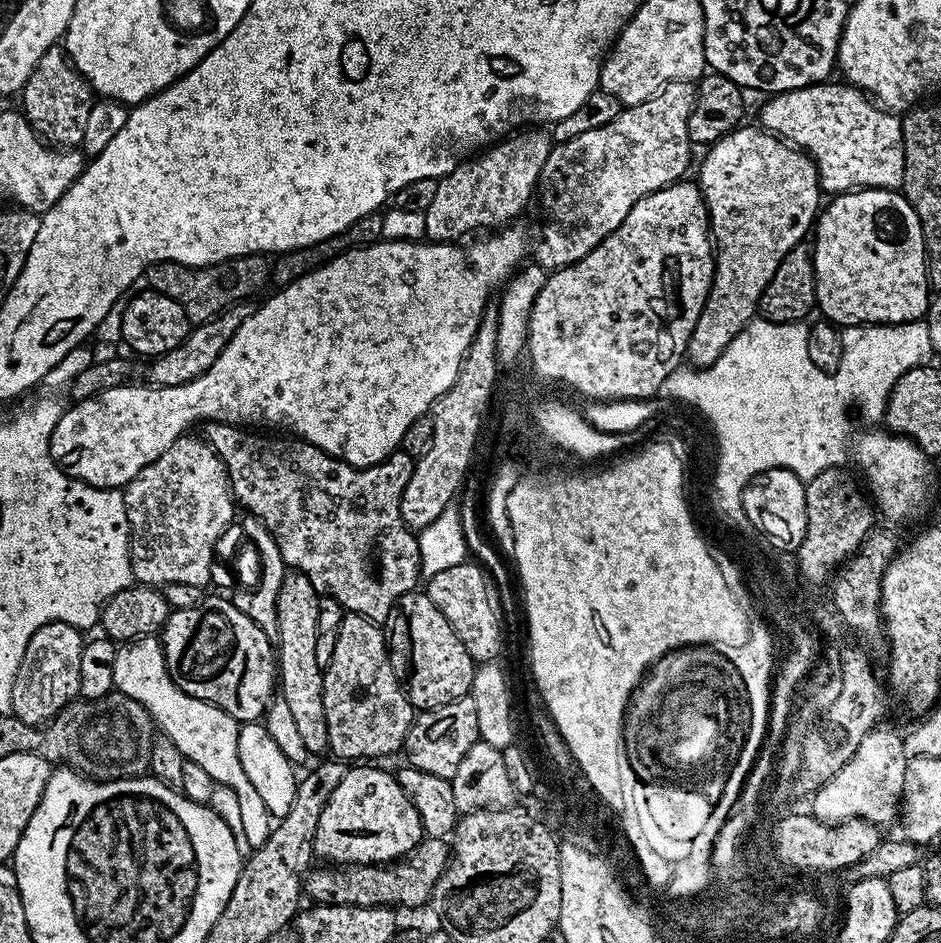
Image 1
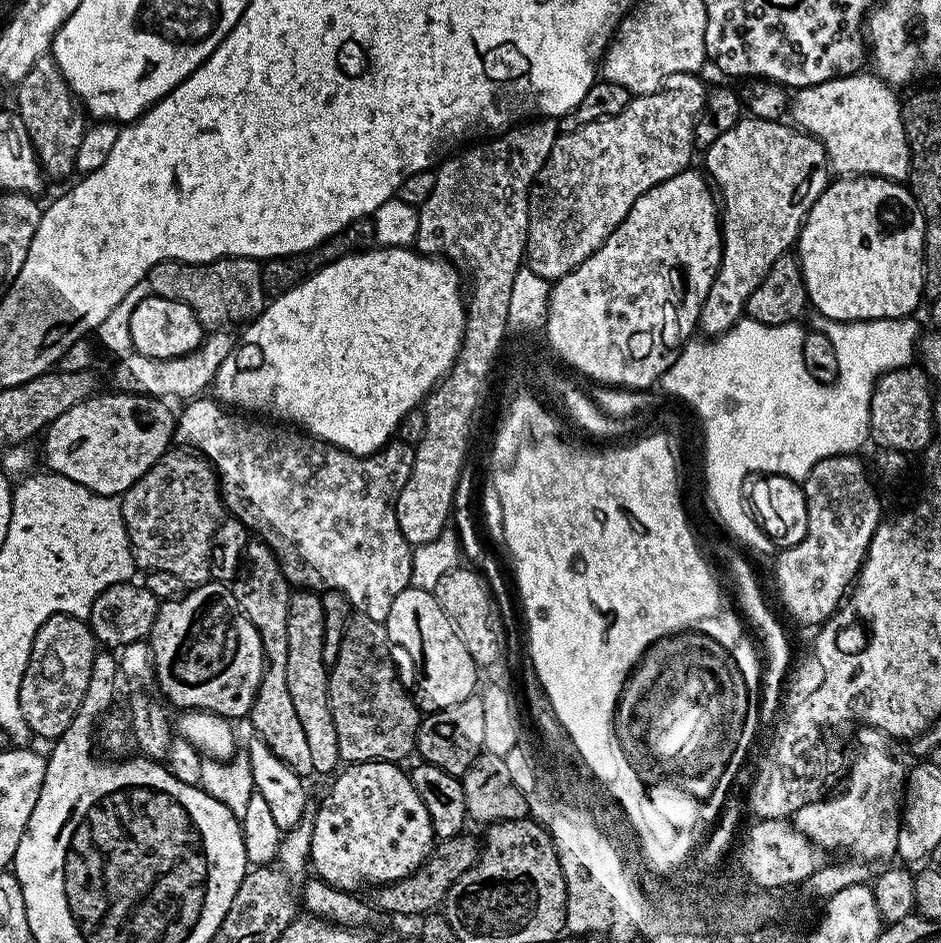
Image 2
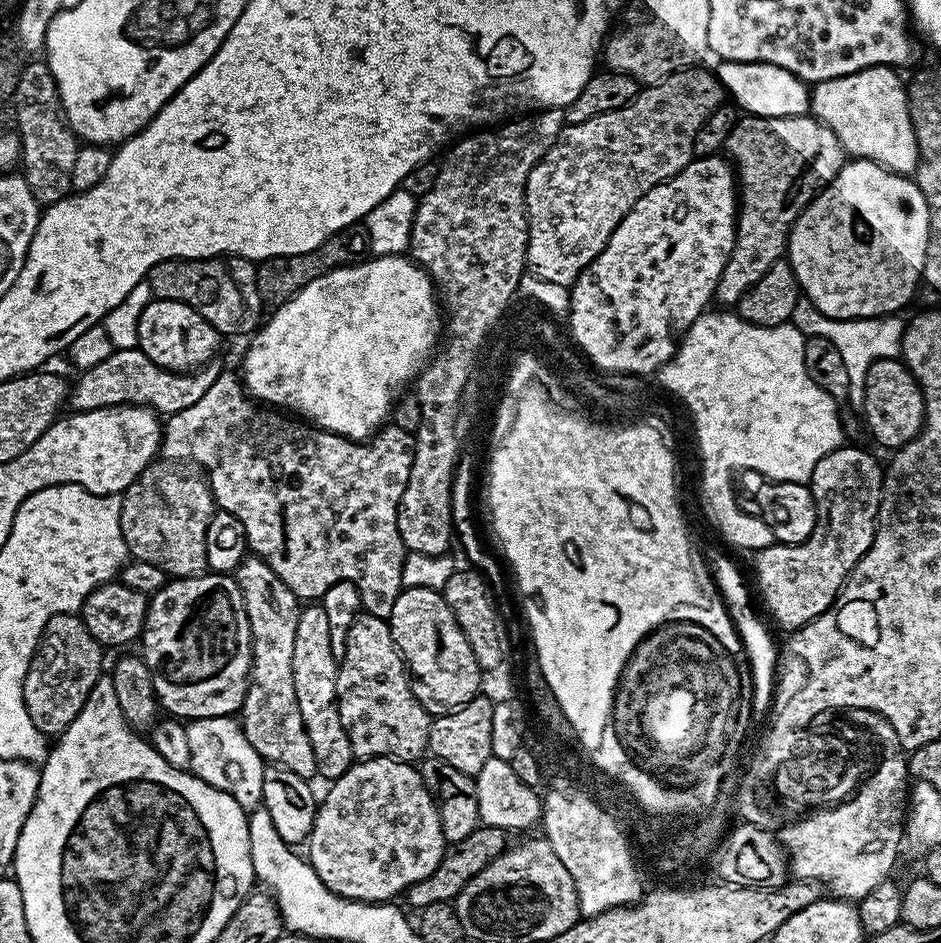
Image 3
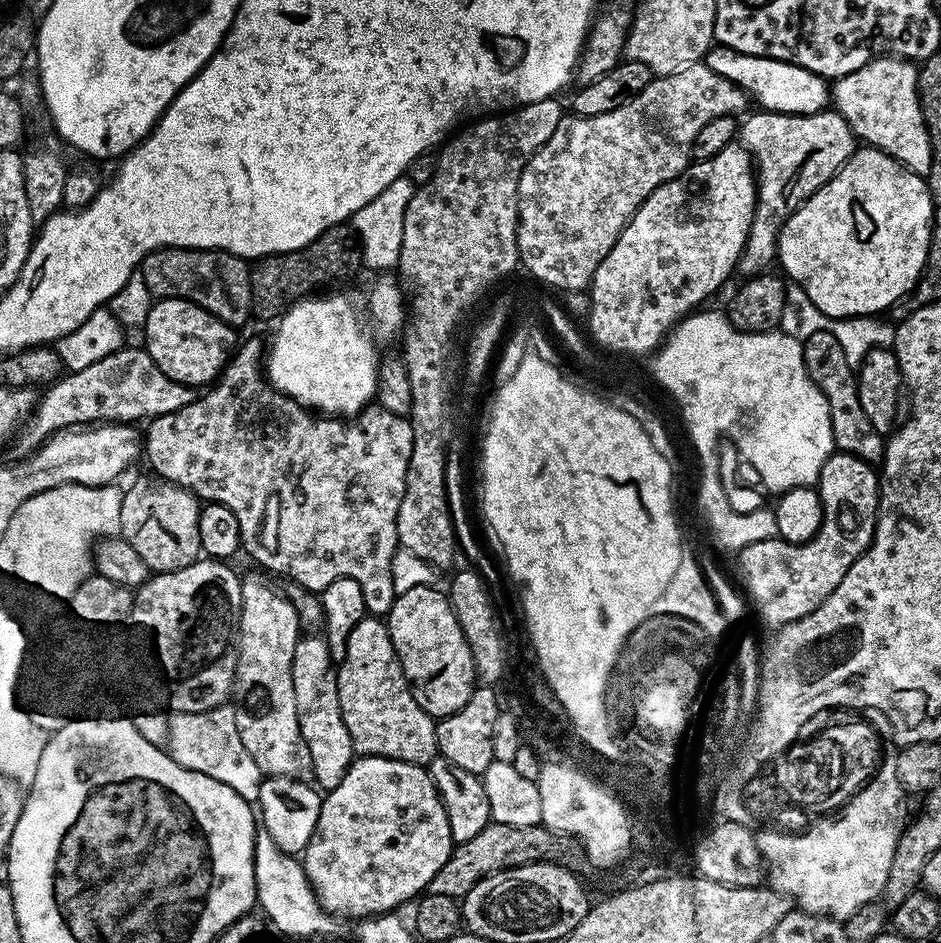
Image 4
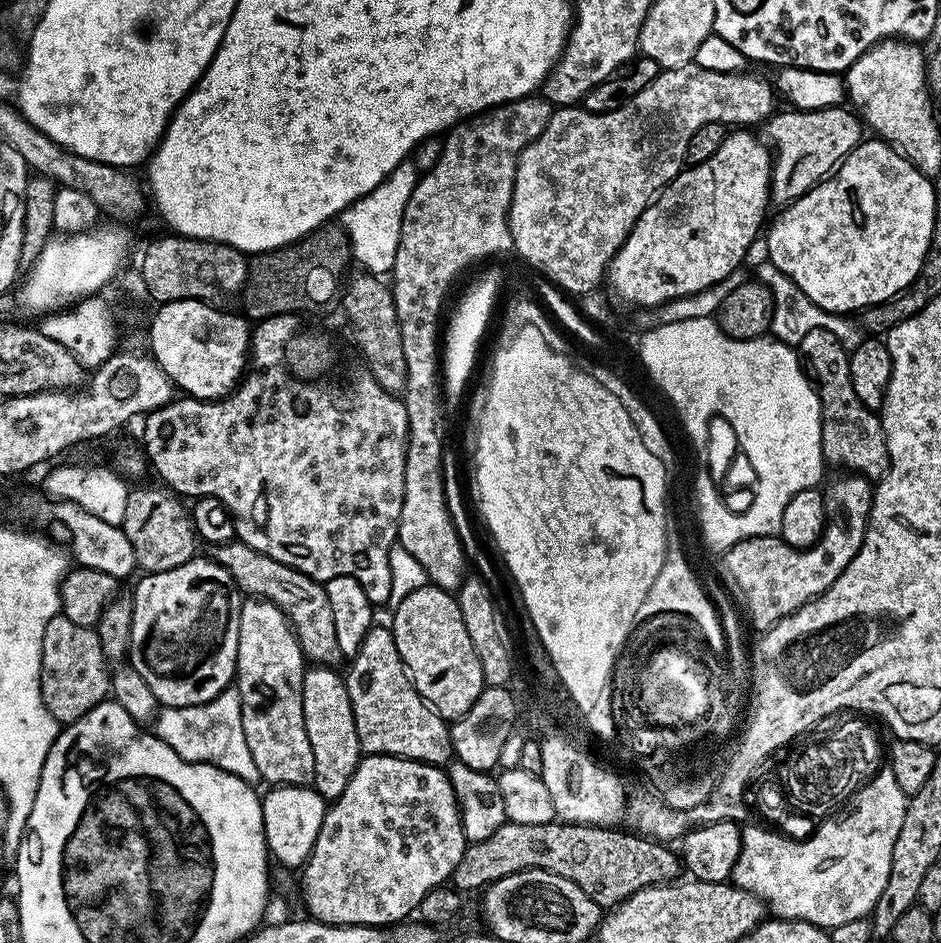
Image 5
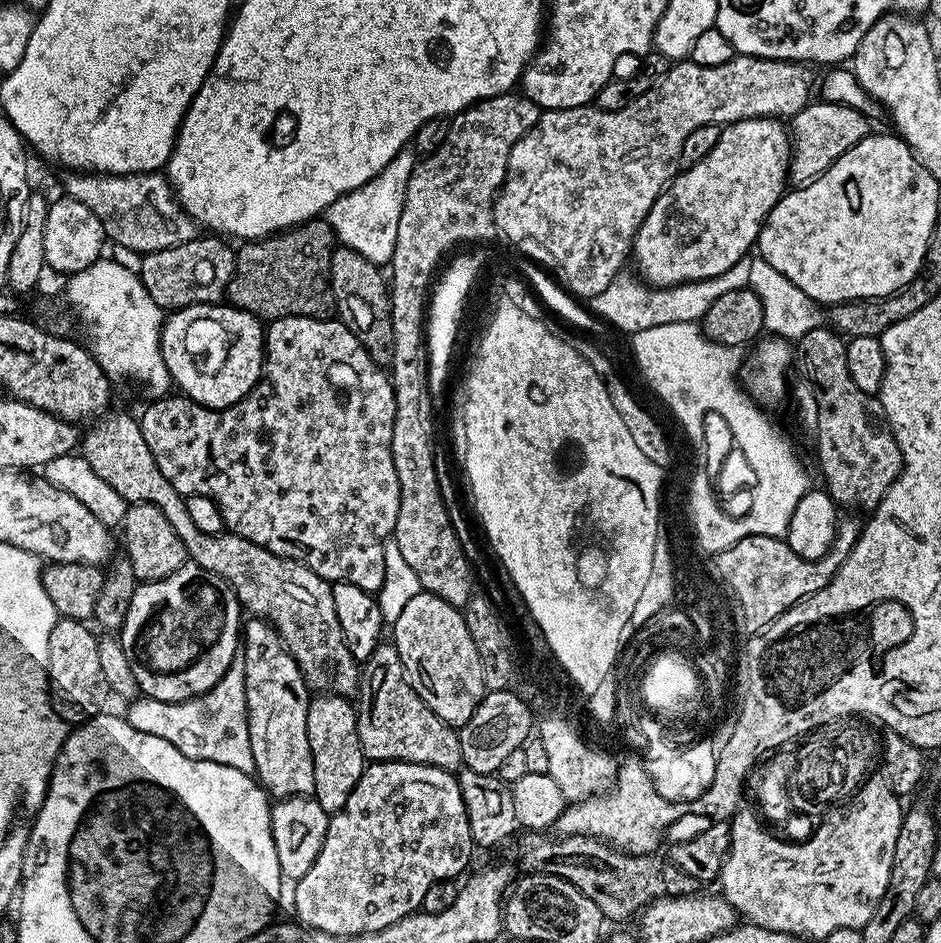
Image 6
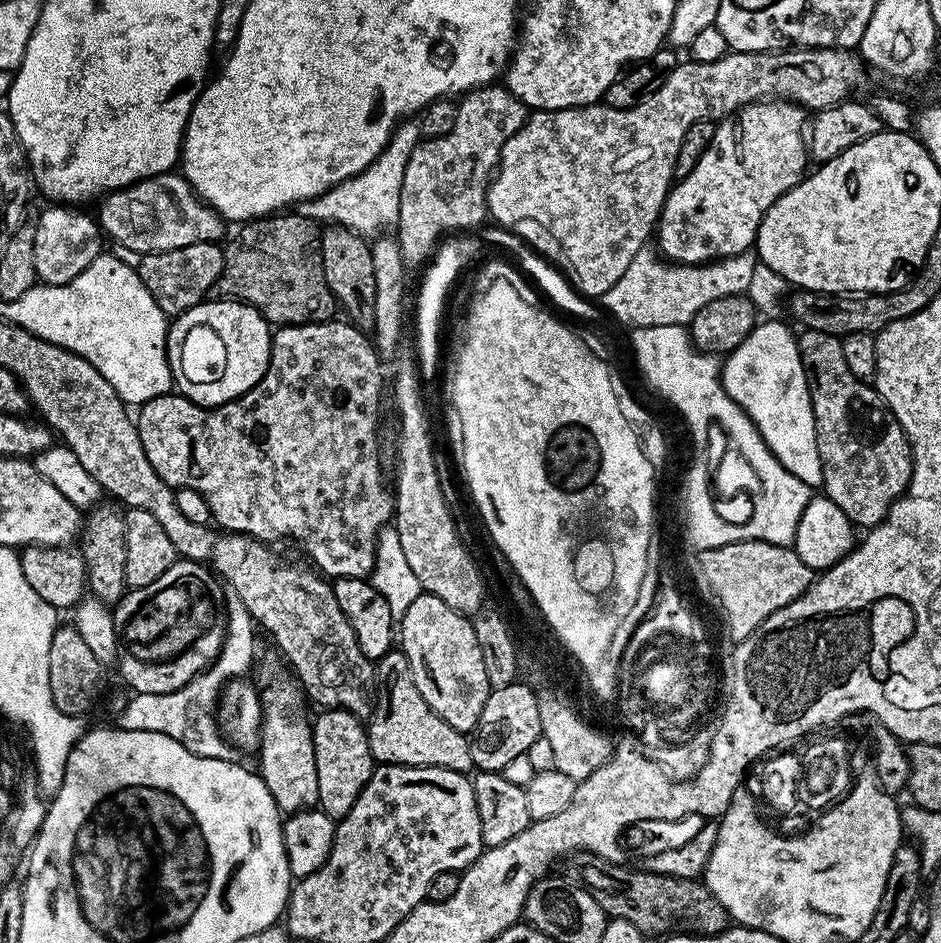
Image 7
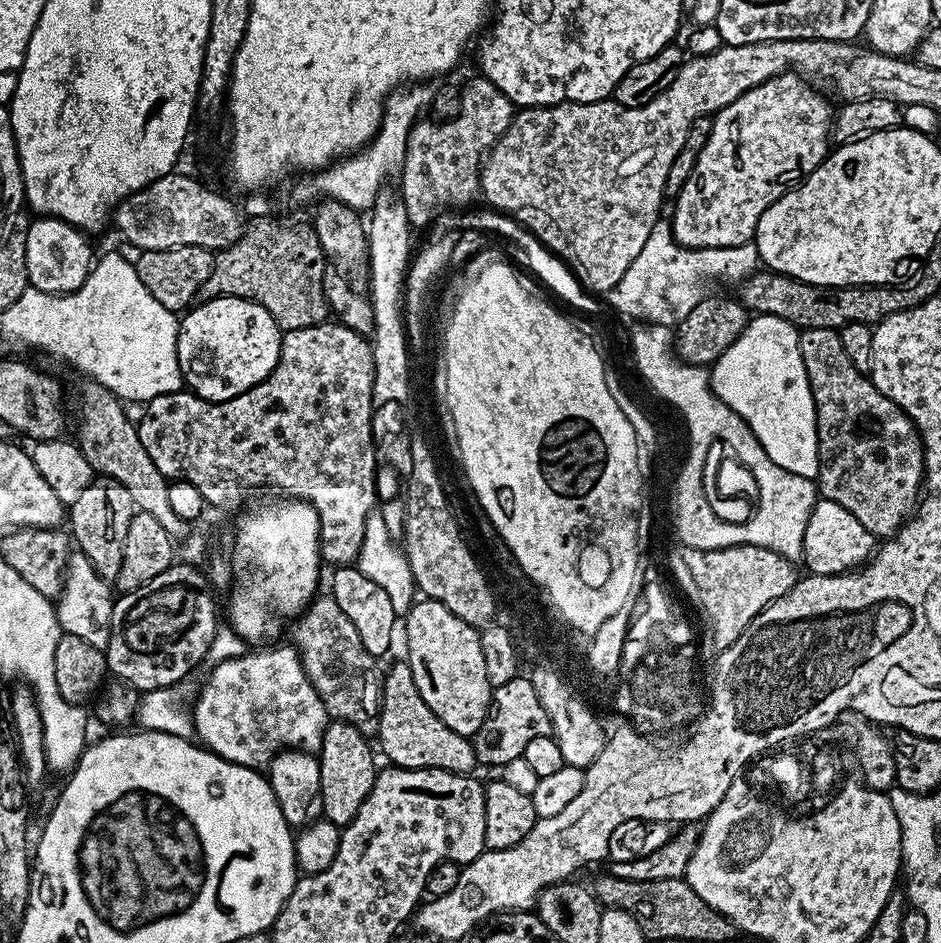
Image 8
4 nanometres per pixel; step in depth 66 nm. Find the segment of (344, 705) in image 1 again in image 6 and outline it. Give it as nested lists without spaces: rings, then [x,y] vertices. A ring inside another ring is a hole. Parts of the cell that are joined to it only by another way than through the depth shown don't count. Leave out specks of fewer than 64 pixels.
[[[381,642],[374,650],[374,654],[370,654],[370,658],[363,661],[358,689],[356,725],[360,745],[369,761],[401,760],[407,764],[428,764],[432,768],[441,768],[451,773],[455,773],[463,765],[462,746],[457,729],[453,725],[442,722],[442,718],[438,718],[438,714],[434,714],[434,710],[430,710],[426,702],[418,698],[418,694],[412,689],[412,683],[408,681],[408,675],[404,672],[404,663],[396,645],[391,642]]]

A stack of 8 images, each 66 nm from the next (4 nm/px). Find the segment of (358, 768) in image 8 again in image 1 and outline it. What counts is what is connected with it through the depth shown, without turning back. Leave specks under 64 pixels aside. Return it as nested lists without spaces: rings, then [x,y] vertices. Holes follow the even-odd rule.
[[[293,571],[285,575],[278,594],[278,620],[280,638],[278,641],[278,692],[290,706],[290,714],[298,725],[302,742],[306,742],[309,754],[328,752],[328,727],[326,706],[322,704],[324,669],[318,666],[318,618],[320,617],[321,595],[314,590],[310,578]]]

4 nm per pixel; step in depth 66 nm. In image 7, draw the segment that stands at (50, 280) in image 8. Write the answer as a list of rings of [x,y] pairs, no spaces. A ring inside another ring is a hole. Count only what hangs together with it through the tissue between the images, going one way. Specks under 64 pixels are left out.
[[[48,206],[52,208],[43,209],[36,223],[36,233],[34,234],[34,270],[36,271],[36,279],[41,284],[65,284],[74,278],[78,278],[78,274],[82,274],[82,270],[86,270],[86,266],[90,266],[94,262],[94,258],[102,255],[100,248],[100,240],[102,241],[102,229],[95,219],[92,220],[76,206]]]

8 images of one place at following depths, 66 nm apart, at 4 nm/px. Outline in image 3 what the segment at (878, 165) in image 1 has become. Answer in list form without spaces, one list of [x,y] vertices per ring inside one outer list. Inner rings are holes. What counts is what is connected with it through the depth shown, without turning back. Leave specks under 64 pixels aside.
[[[879,64],[873,68],[864,68],[861,72],[855,72],[849,76],[839,76],[833,80],[823,81],[824,105],[818,110],[816,108],[814,115],[817,120],[830,126],[834,134],[838,134],[838,142],[842,142],[845,153],[849,157],[858,160],[873,160],[881,164],[883,168],[889,168],[891,172],[912,174],[920,164],[920,147],[910,118],[908,90],[905,81],[900,81],[900,76],[896,72],[899,71],[895,67]]]

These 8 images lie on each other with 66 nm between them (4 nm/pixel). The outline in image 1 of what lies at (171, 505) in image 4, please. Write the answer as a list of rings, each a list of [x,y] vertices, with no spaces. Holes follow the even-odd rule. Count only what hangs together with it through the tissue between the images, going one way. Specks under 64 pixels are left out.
[[[185,434],[178,438],[178,442],[174,442],[174,446],[170,446],[170,450],[166,450],[166,454],[162,454],[162,458],[154,458],[154,462],[150,462],[150,466],[146,466],[146,470],[142,470],[136,475],[129,484],[125,484],[122,491],[124,493],[124,501],[126,502],[126,518],[128,519],[128,535],[130,537],[130,547],[132,550],[132,575],[139,583],[149,586],[163,586],[170,582],[182,582],[186,586],[198,586],[204,588],[212,584],[212,562],[216,559],[216,543],[218,538],[222,538],[222,534],[234,523],[235,512],[238,512],[237,505],[234,503],[232,495],[232,483],[228,480],[228,468],[224,464],[223,458],[218,455],[207,439],[200,440],[196,434]]]

